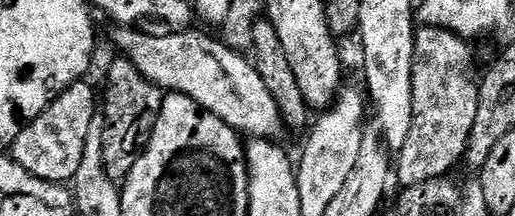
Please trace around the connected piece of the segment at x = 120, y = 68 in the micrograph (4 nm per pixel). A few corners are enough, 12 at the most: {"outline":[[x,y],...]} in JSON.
{"outline":[[123,57],[109,67],[105,170],[122,181],[165,94]]}

